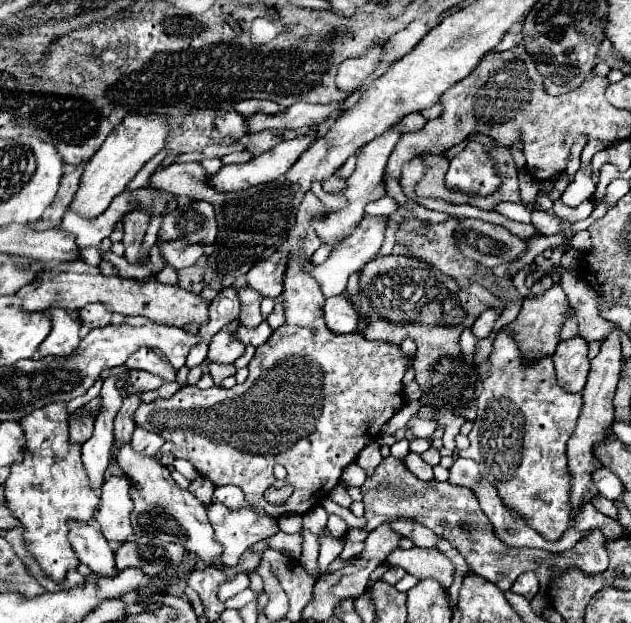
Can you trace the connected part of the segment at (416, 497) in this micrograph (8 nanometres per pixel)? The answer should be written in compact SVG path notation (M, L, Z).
M393 456L385 458L377 466L375 474L367 478L365 484L361 486L361 492L363 492L363 504L365 504L367 532L373 532L383 522L413 518L419 524L431 528L437 536L447 538L453 544L453 548L457 548L463 554L467 566L475 574L493 582L501 592L507 592L511 584L517 580L517 576L529 570L533 570L539 576L543 586L551 582L551 576L561 576L569 566L579 566L587 574L599 574L607 570L605 536L599 528L595 528L587 538L577 542L573 550L567 550L563 554L553 554L553 552L537 550L537 548L509 548L495 536L491 520L483 516L483 510L479 508L479 502L475 500L469 488L453 486L449 482L437 482L437 480L423 482Z

